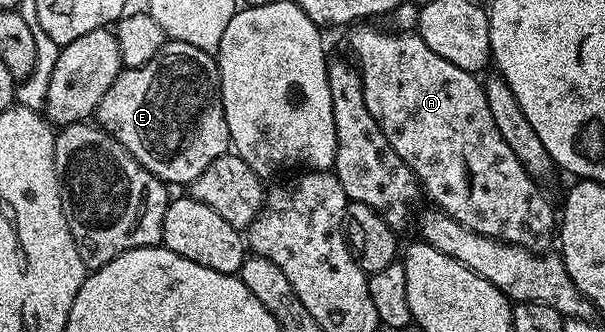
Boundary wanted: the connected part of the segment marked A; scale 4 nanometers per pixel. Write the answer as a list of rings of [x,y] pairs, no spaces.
[[[371,25],[356,26],[354,28],[356,31],[351,35],[351,51],[355,54],[356,60],[354,59],[354,62],[357,64],[357,70],[363,82],[365,105],[369,109],[369,113],[373,113],[373,121],[377,121],[381,133],[385,133],[389,145],[393,145],[397,157],[401,157],[401,161],[405,161],[405,165],[409,165],[409,169],[419,180],[426,198],[428,195],[435,202],[432,204],[438,210],[448,215],[453,221],[465,225],[470,231],[487,235],[489,238],[499,239],[502,243],[511,243],[514,247],[523,247],[526,251],[534,253],[546,252],[550,248],[547,246],[550,243],[552,246],[553,240],[557,235],[556,208],[555,211],[551,208],[551,203],[547,200],[546,193],[539,188],[542,186],[528,173],[525,165],[521,161],[517,161],[513,149],[509,149],[509,145],[505,145],[505,137],[501,137],[501,133],[497,129],[497,121],[493,121],[493,116],[489,114],[489,101],[485,101],[482,82],[472,72],[465,69],[457,69],[457,65],[453,65],[453,61],[445,61],[445,57],[440,57],[437,53],[433,53],[433,49],[429,49],[429,45],[425,45],[425,41],[418,33],[396,33],[391,29],[378,31],[375,27],[367,26]]]

